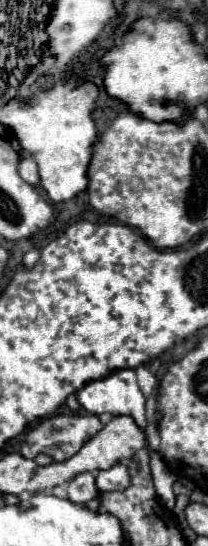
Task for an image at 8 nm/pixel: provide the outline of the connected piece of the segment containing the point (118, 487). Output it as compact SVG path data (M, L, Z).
M114 465L108 471L100 471L96 475L96 485L100 491L124 491L130 485L130 475L126 465Z

